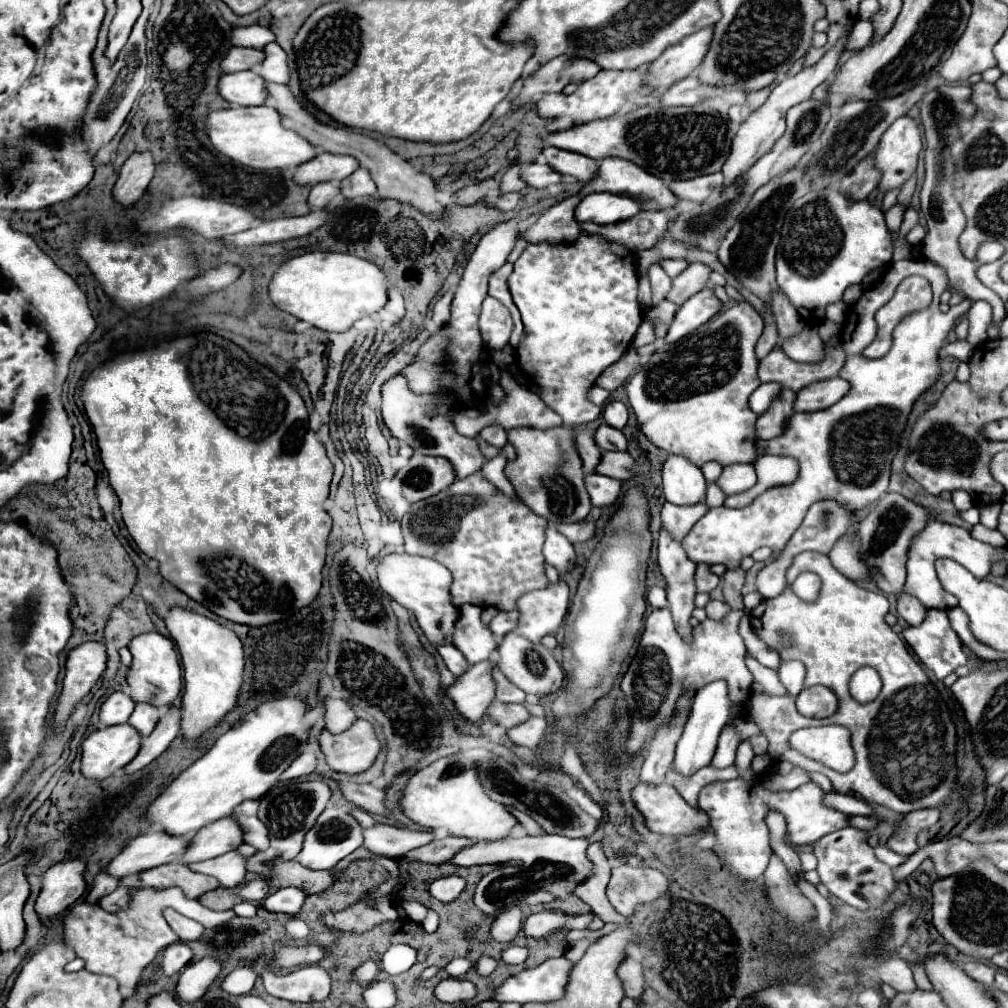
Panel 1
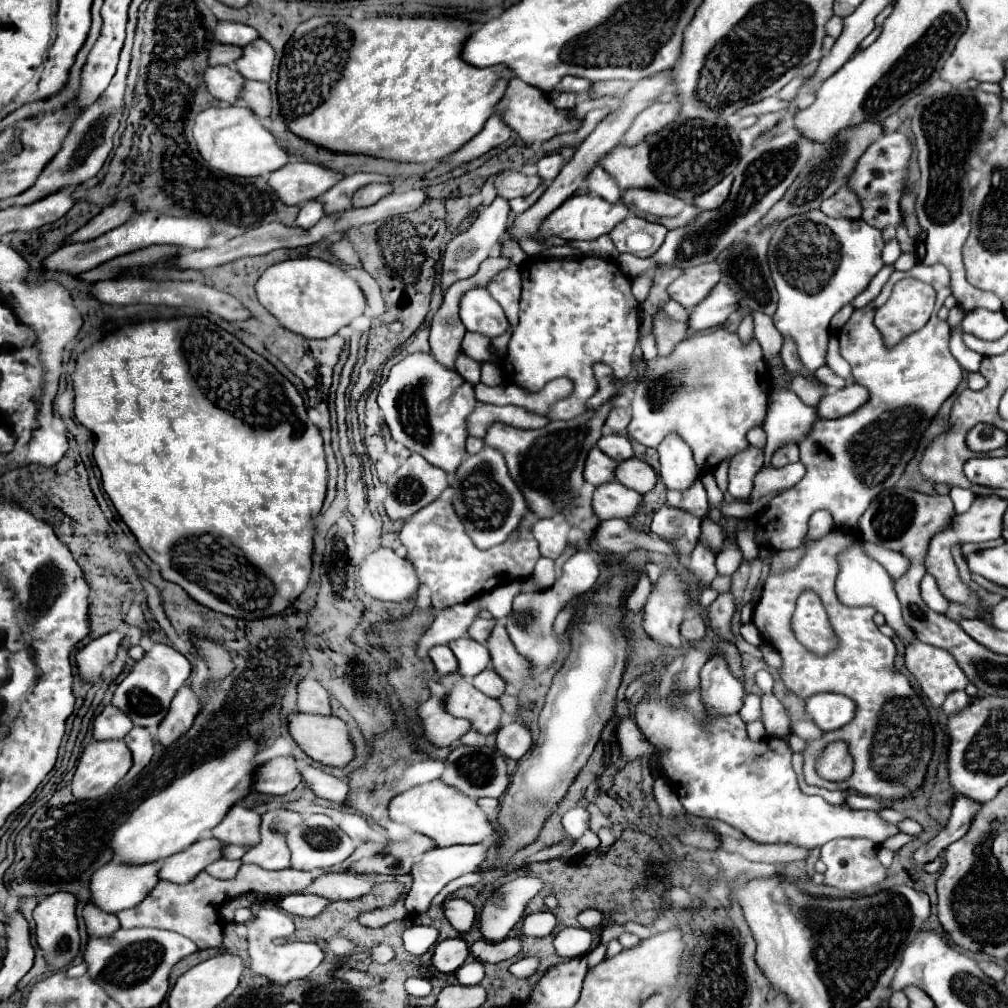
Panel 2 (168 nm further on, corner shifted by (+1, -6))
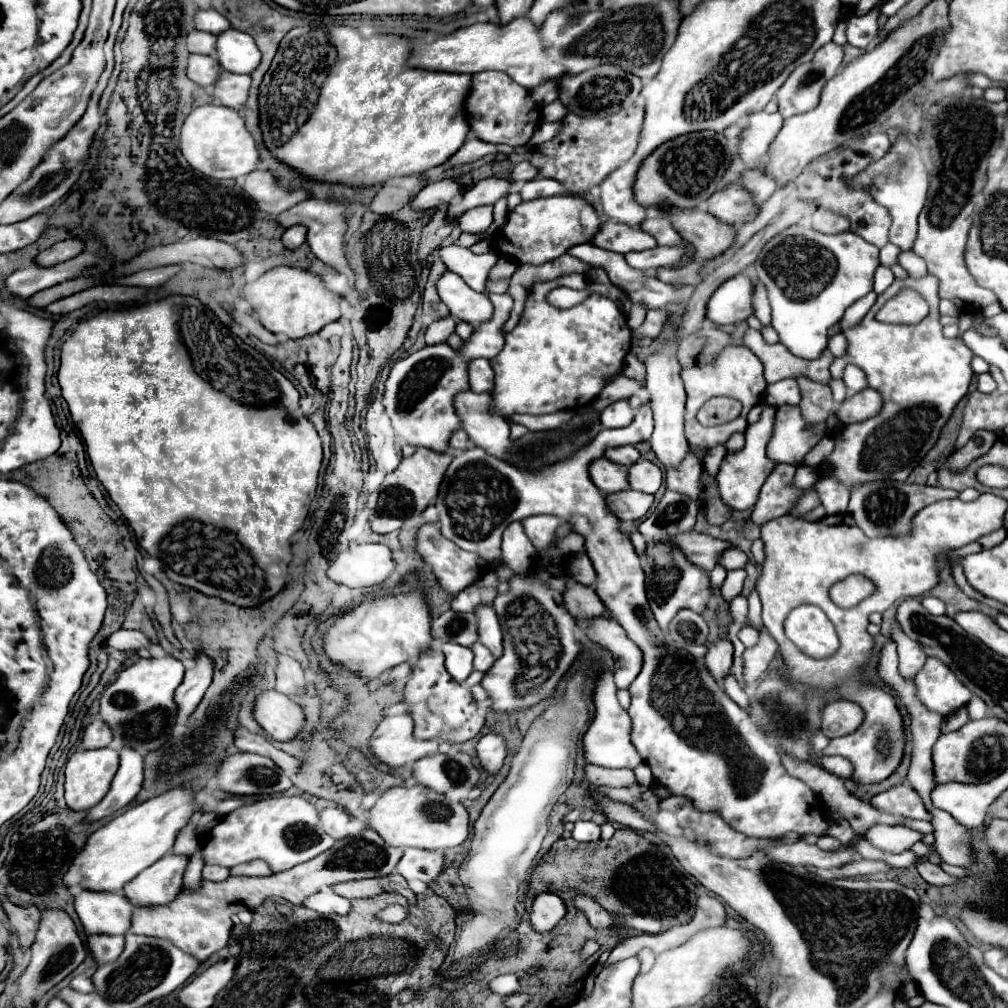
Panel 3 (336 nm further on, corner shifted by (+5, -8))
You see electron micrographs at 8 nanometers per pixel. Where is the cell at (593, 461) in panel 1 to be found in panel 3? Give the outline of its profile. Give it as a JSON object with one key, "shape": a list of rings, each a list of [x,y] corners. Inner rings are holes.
{"shape":[[[605,457],[593,461],[593,465],[589,467],[589,473],[593,477],[593,483],[605,493],[605,495],[611,495],[611,493],[619,493],[619,491],[625,491],[629,487],[629,481],[627,481],[627,467],[625,465],[617,465]]]}

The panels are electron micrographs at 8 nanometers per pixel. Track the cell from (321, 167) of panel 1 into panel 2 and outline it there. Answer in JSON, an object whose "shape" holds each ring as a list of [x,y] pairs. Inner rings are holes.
{"shape":[[[289,163],[279,171],[273,171],[269,185],[277,191],[285,205],[299,205],[309,199],[321,197],[333,185],[337,185],[345,175],[327,169],[317,163]]]}

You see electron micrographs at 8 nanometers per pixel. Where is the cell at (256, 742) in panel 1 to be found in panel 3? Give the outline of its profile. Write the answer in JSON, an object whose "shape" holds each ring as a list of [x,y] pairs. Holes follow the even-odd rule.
{"shape":[[[171,789],[159,797],[153,797],[129,811],[117,815],[113,821],[97,829],[75,855],[69,871],[63,877],[67,889],[79,885],[89,891],[121,891],[127,881],[137,877],[143,869],[159,861],[173,849],[177,831],[181,831],[195,813],[195,793]]]}

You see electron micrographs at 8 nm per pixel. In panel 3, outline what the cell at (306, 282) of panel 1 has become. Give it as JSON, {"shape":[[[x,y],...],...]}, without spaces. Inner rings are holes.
{"shape":[[[275,267],[267,271],[257,281],[247,283],[243,287],[243,295],[259,315],[259,321],[265,329],[289,339],[301,339],[305,335],[317,333],[323,325],[341,317],[339,295],[329,291],[317,275],[295,267]]]}

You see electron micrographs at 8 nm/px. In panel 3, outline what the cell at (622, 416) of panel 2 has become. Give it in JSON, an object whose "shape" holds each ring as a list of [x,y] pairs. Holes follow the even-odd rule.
{"shape":[[[619,399],[611,403],[605,411],[601,411],[603,427],[627,427],[633,421],[633,409],[629,407],[629,399]]]}

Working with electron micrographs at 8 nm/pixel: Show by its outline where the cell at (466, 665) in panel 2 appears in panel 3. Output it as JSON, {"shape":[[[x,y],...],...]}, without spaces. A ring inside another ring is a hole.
{"shape":[[[443,643],[445,667],[457,683],[463,683],[473,671],[473,651],[455,643]]]}

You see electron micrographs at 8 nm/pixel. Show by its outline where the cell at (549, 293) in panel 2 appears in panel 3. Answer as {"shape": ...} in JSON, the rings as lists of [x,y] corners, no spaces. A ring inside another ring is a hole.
{"shape":[[[571,273],[561,275],[555,281],[537,283],[527,297],[519,325],[507,333],[503,351],[491,359],[491,367],[495,371],[495,387],[491,391],[489,411],[503,419],[509,419],[515,413],[545,415],[557,413],[561,409],[579,409],[581,405],[591,403],[601,393],[605,383],[623,369],[625,355],[631,349],[631,329],[627,327],[625,315],[617,309],[617,305],[613,305],[613,301],[607,301],[607,297],[589,297],[571,309],[557,309],[547,303],[545,295],[559,285],[585,289],[587,281],[581,273]]]}

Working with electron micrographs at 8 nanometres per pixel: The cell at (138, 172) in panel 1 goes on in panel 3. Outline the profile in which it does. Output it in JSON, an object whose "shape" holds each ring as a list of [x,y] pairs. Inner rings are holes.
{"shape":[[[67,239],[67,241],[55,243],[53,247],[41,251],[33,259],[33,263],[41,265],[41,267],[53,267],[57,263],[63,263],[63,261],[69,261],[69,259],[77,257],[81,251],[83,251],[83,241],[79,241],[79,239]]]}

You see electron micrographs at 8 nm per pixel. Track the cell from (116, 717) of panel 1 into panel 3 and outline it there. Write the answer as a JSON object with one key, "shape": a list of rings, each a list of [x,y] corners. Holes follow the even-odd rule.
{"shape":[[[95,719],[85,727],[81,745],[83,745],[83,749],[101,749],[101,747],[107,747],[111,743],[111,739],[113,739],[113,735],[109,733],[109,727],[101,719]]]}

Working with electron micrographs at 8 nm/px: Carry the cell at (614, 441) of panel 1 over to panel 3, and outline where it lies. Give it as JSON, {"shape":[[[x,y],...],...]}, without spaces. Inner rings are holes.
{"shape":[[[615,447],[615,449],[609,449],[609,451],[605,451],[605,457],[609,459],[609,461],[613,461],[613,463],[619,463],[619,465],[633,465],[641,455],[639,455],[639,451],[635,449],[635,447]]]}

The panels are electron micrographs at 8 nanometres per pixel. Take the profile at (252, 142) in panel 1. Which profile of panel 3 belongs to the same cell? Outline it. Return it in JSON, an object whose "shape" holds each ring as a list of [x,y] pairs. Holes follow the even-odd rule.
{"shape":[[[203,105],[193,109],[181,127],[181,153],[187,163],[207,177],[237,179],[259,165],[259,151],[251,133],[245,129],[241,115],[231,107]]]}

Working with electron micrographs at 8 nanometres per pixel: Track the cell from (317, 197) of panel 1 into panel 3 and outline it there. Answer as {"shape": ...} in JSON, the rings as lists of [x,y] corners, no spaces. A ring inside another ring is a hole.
{"shape":[[[293,225],[293,227],[289,227],[289,229],[283,233],[281,241],[283,241],[285,249],[297,249],[297,247],[305,241],[305,235],[307,235],[305,227],[301,227],[301,225]]]}

